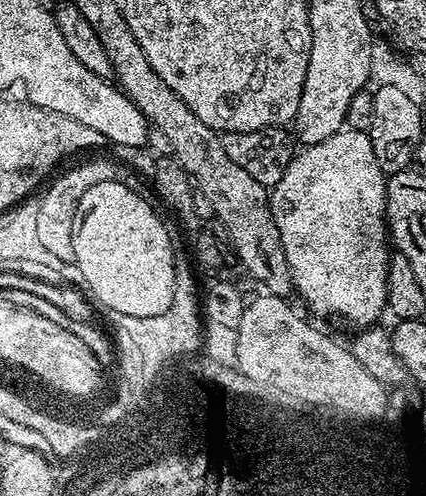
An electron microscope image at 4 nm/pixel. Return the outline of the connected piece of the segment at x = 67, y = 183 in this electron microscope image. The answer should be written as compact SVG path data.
M108 156L97 157L94 161L85 161L82 165L67 170L66 173L60 173L58 172L48 182L49 190L40 194L41 217L37 217L37 233L41 233L41 241L45 241L45 249L49 249L49 253L57 253L57 257L69 257L69 253L73 250L73 230L79 220L81 200L95 183L104 181L123 183L123 187L135 191L135 195L139 195L148 202L152 202L155 197L155 190L146 178L136 170Z

